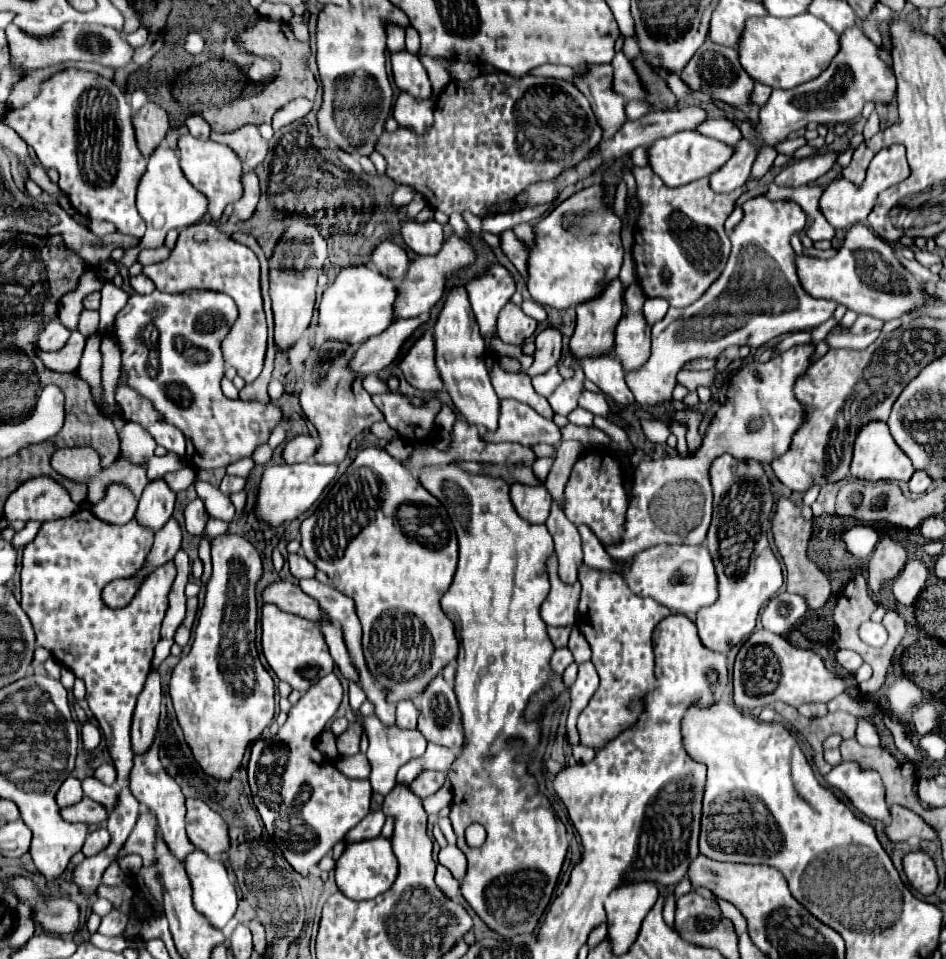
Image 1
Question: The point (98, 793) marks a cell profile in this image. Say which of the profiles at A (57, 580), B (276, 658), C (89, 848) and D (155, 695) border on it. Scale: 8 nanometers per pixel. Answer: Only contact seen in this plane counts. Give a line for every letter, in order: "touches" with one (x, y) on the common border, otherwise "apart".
A: touches (116, 799)
B: apart
C: apart
D: apart

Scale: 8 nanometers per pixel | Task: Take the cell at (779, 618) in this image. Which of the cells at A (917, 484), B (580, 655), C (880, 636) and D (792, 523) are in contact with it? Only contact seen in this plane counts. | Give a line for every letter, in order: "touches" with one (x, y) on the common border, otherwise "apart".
A: apart
B: apart
C: apart
D: touches (799, 596)

